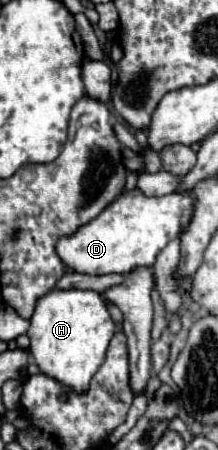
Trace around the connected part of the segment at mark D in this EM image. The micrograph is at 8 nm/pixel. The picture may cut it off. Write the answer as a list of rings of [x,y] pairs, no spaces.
[[[139,189],[127,191],[109,209],[103,209],[89,225],[77,229],[69,237],[57,241],[57,255],[69,269],[85,275],[129,273],[141,265],[151,267],[157,253],[179,233],[191,219],[193,199],[191,193],[169,193],[163,197],[145,197]]]

